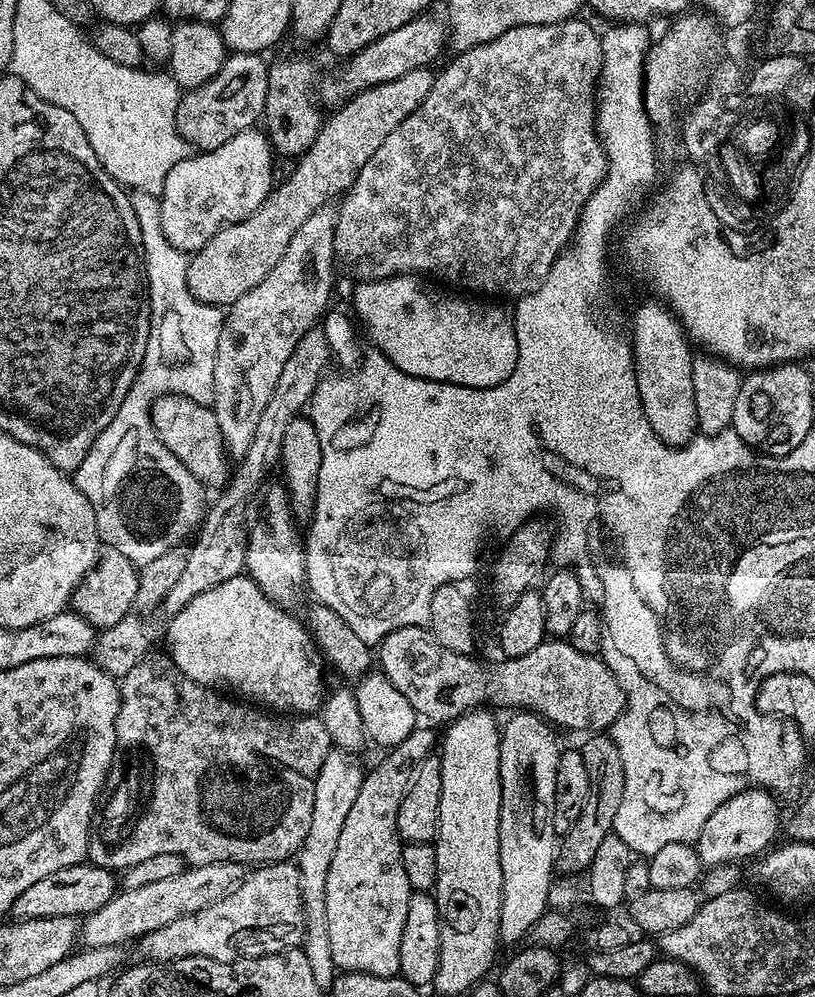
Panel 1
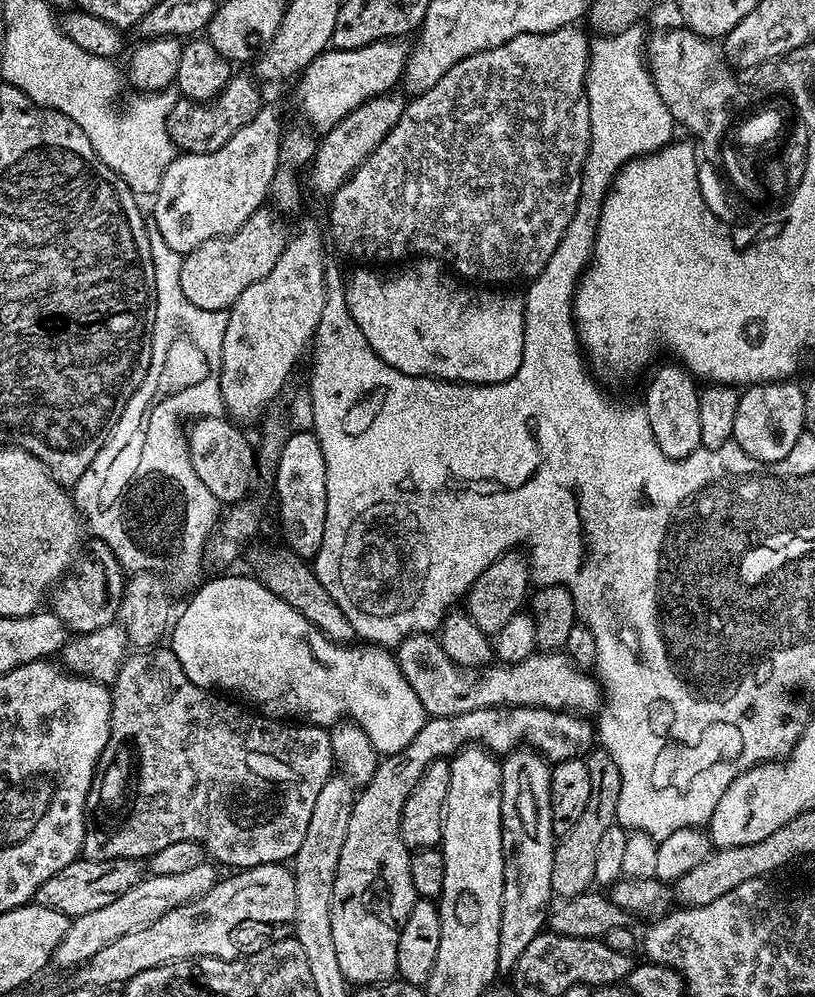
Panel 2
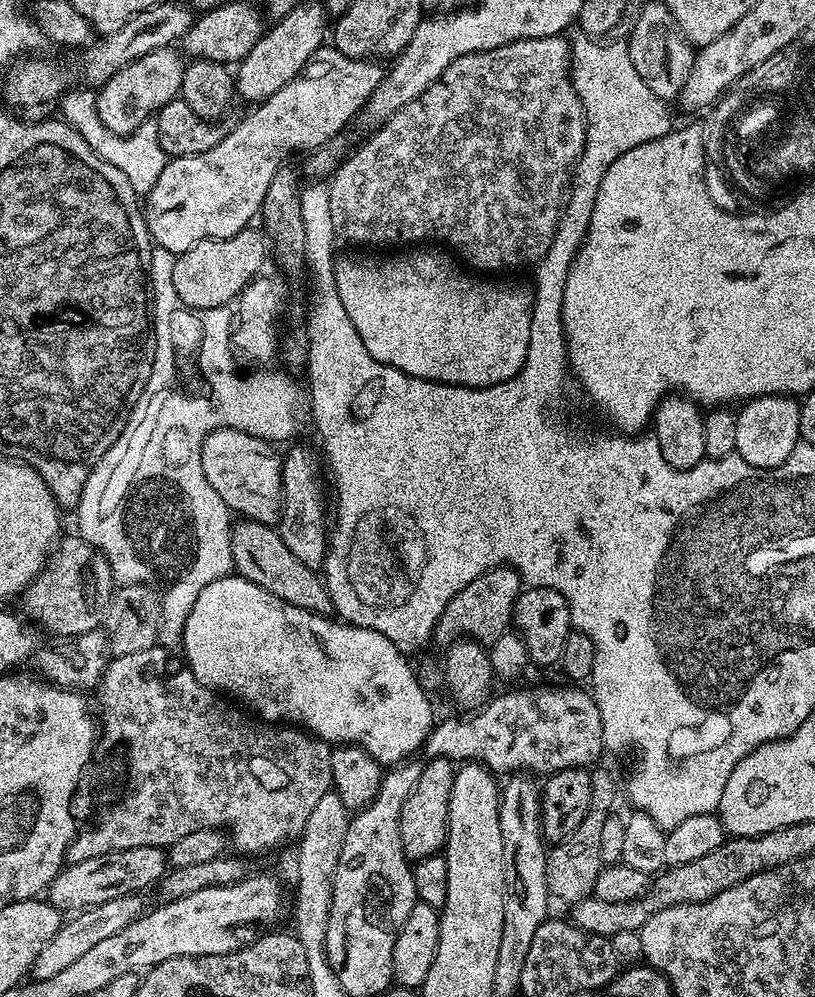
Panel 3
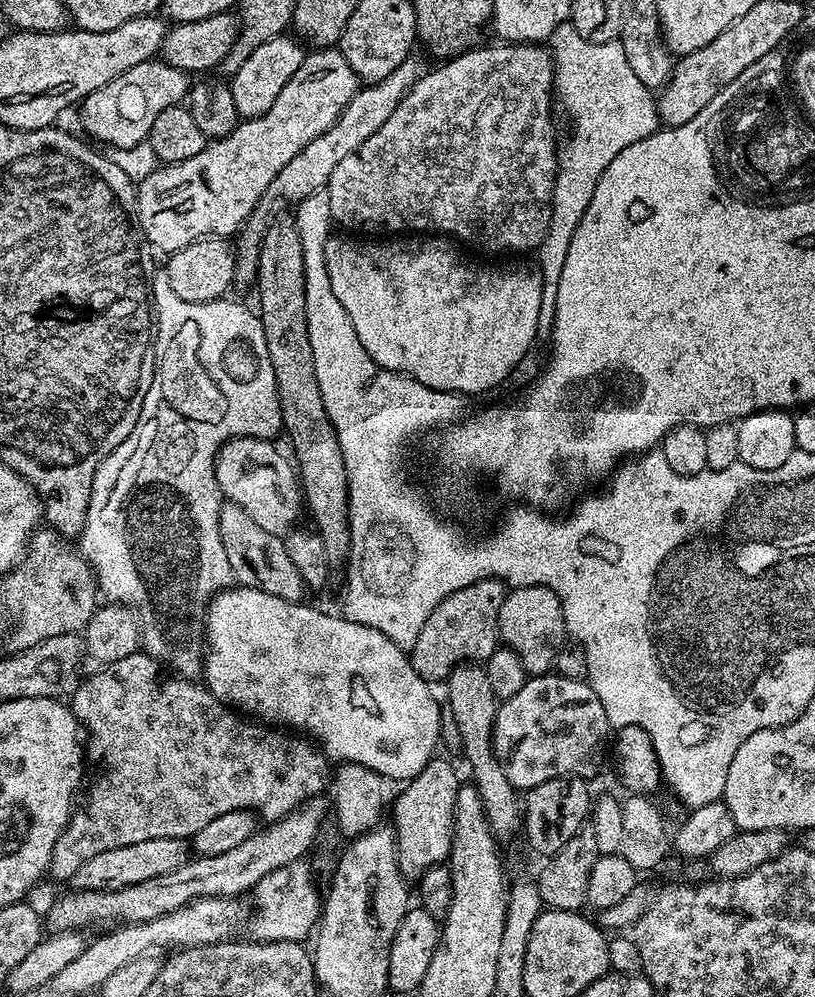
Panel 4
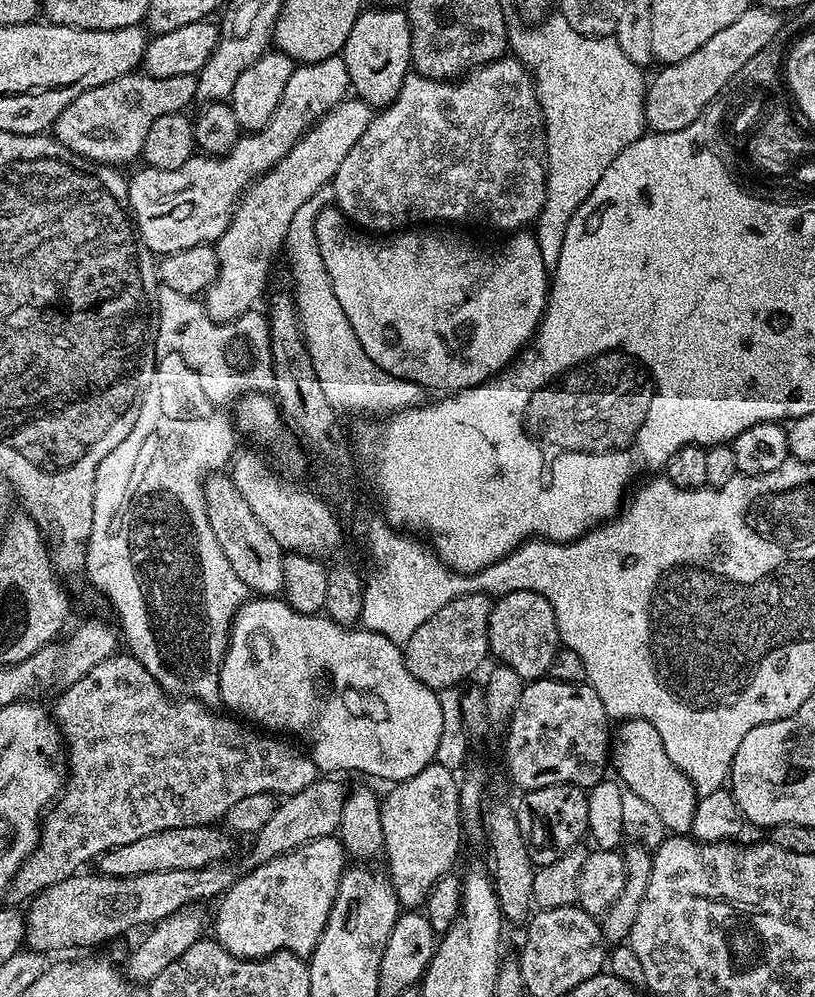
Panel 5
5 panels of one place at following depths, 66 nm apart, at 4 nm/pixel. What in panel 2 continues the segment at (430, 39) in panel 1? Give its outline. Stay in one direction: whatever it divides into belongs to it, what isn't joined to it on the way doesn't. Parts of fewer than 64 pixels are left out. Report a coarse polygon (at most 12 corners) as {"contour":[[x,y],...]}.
{"contour":[[409,45],[332,48],[300,73],[303,119],[329,132],[401,83]]}

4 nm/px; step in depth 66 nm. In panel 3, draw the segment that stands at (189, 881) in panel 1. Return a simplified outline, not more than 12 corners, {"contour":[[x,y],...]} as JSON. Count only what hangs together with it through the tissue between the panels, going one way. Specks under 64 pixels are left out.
{"contour":[[125,894],[65,919],[34,958],[54,978],[142,915]]}

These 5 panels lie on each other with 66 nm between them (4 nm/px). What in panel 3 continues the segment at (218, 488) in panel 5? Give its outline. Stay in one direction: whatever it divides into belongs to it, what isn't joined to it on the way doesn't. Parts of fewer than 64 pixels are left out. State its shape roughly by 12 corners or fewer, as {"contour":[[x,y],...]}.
{"contour":[[275,527],[232,528],[237,575],[300,609],[335,611],[315,569]]}

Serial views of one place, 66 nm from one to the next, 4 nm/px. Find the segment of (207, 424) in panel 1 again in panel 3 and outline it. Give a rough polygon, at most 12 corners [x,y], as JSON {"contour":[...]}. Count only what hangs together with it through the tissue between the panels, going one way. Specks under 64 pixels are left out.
{"contour":[[216,429],[206,482],[233,513],[275,525],[281,457],[267,440]]}

